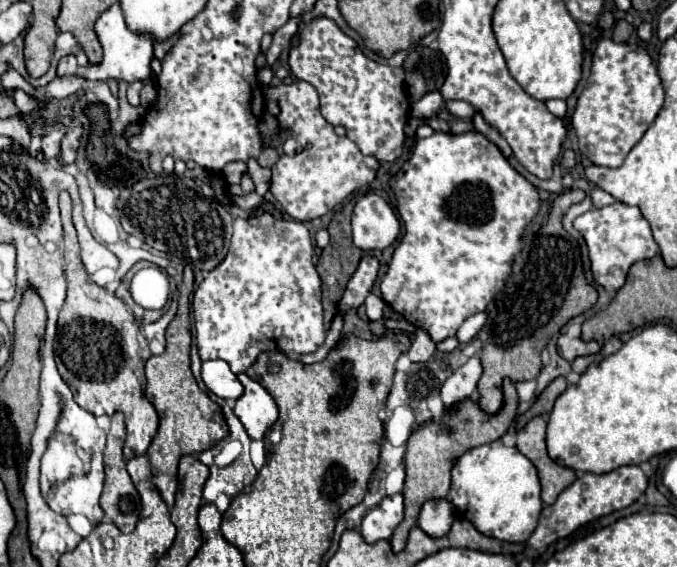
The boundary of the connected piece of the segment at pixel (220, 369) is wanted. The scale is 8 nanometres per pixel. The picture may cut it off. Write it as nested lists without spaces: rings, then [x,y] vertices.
[[[216,359],[204,361],[202,363],[202,381],[214,395],[218,395],[220,399],[226,399],[226,401],[236,401],[244,393],[242,383],[228,369],[226,361],[216,361]]]

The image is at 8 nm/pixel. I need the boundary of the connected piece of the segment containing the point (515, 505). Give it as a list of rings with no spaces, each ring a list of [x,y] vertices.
[[[500,439],[474,447],[456,461],[448,499],[460,511],[458,517],[468,517],[480,533],[508,543],[524,543],[542,511],[540,479],[534,463],[516,447],[506,447]]]

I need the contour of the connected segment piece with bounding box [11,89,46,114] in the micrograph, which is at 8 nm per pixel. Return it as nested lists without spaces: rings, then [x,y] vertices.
[[[16,89],[11,95],[15,105],[23,114],[32,113],[37,108],[46,107],[45,104],[37,102],[23,90]]]

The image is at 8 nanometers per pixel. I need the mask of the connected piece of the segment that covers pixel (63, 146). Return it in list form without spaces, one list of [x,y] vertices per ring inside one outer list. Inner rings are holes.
[[[76,125],[76,127],[68,129],[68,133],[64,135],[64,139],[60,141],[60,155],[58,155],[58,159],[60,159],[64,165],[74,163],[74,159],[76,159],[76,149],[78,149],[78,145],[80,145],[80,135],[82,135],[82,127]]]

